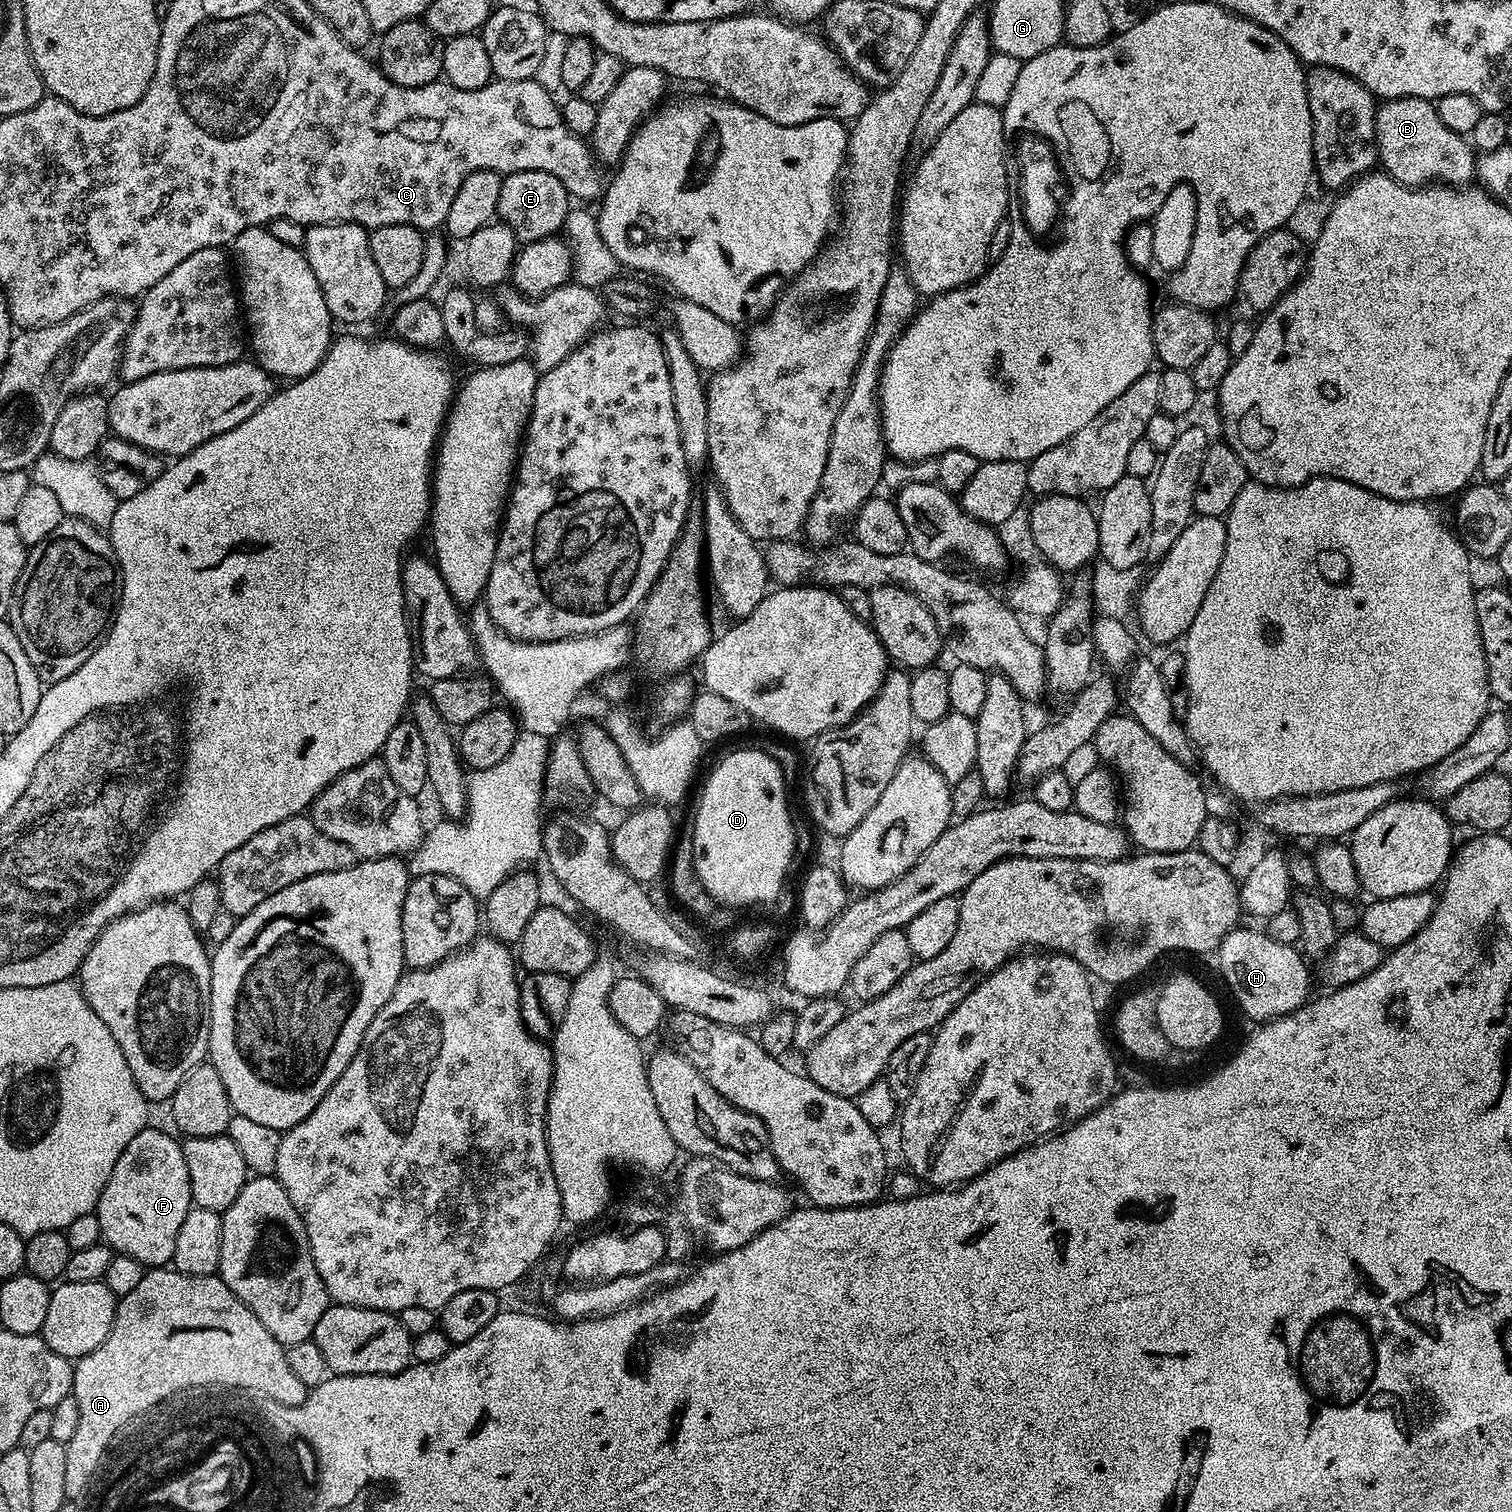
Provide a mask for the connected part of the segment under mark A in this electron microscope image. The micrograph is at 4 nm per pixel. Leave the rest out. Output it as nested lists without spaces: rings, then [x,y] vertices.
[[[156,1266],[145,1271],[142,1282],[138,1282],[137,1288],[130,1290],[130,1294],[119,1297],[112,1329],[110,1334],[106,1334],[102,1346],[90,1350],[90,1354],[79,1357],[72,1369],[72,1391],[70,1395],[78,1402],[78,1430],[74,1433],[74,1438],[70,1438],[70,1442],[64,1445],[66,1450],[66,1494],[68,1497],[74,1494],[82,1494],[86,1490],[86,1482],[90,1482],[90,1474],[99,1472],[96,1461],[104,1463],[101,1459],[101,1448],[104,1448],[105,1441],[111,1436],[116,1425],[123,1424],[128,1416],[132,1416],[140,1408],[147,1407],[149,1402],[157,1400],[157,1397],[164,1396],[164,1393],[180,1388],[180,1385],[200,1383],[205,1380],[220,1380],[229,1384],[245,1384],[252,1385],[254,1388],[263,1388],[265,1391],[270,1391],[272,1396],[276,1396],[276,1399],[285,1400],[287,1405],[300,1401],[301,1396],[306,1394],[308,1388],[290,1371],[290,1366],[286,1363],[284,1349],[285,1345],[279,1344],[274,1338],[274,1334],[270,1334],[270,1330],[266,1330],[266,1326],[262,1326],[262,1322],[258,1322],[256,1315],[233,1294],[230,1286],[226,1286],[226,1282],[221,1280],[219,1275],[187,1276],[177,1272],[175,1267],[172,1266]]]

